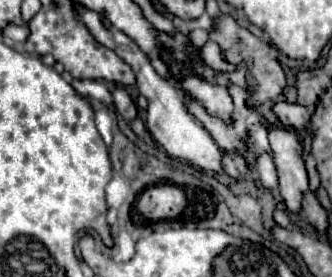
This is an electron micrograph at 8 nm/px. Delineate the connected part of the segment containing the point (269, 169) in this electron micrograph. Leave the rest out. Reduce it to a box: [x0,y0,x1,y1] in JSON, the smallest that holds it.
[255,154,277,190]

